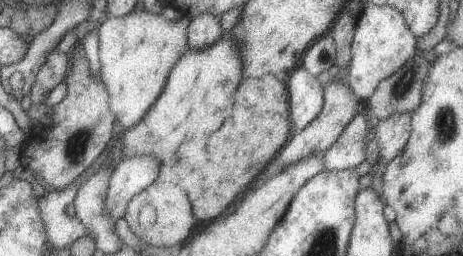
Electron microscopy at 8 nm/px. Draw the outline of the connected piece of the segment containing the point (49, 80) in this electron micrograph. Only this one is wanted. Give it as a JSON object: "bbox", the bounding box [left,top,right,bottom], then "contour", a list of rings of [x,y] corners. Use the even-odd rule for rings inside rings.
{"bbox":[29,48,68,105],"contour":[[[58,48],[50,52],[48,60],[42,64],[42,68],[32,84],[32,90],[29,94],[32,105],[44,105],[46,96],[54,90],[55,86],[66,79],[68,59],[67,54],[60,52]]]}

